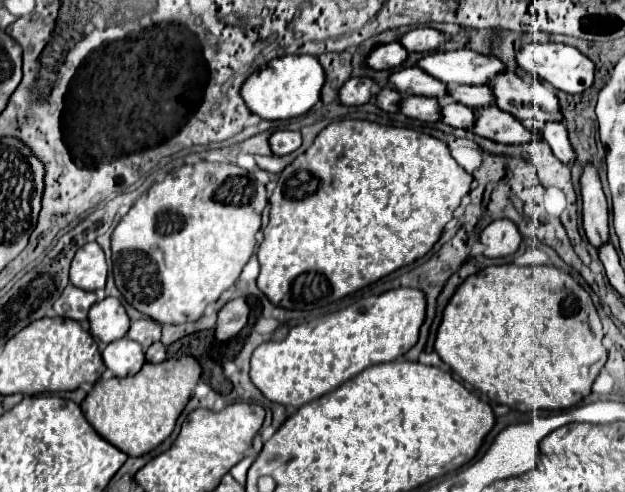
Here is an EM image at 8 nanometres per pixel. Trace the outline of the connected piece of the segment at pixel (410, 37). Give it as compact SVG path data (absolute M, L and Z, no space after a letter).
M416 28L406 32L404 36L398 38L398 42L408 50L408 52L432 52L438 50L444 42L448 42L448 36L434 30L434 28Z

